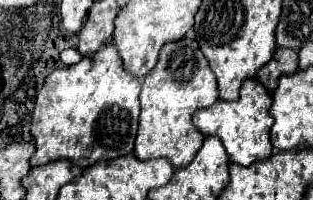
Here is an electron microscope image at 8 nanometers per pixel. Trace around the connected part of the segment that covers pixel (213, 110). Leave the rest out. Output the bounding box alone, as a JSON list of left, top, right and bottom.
[192,77,272,165]

